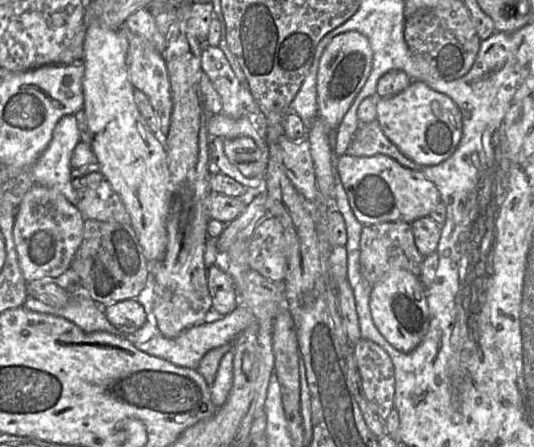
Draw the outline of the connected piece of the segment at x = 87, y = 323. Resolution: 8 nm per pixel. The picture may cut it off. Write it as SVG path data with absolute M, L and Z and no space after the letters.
M79 286L68 289L72 296L70 301L63 307L55 308L30 296L28 296L23 306L38 313L64 317L87 333L105 331L112 334L120 334L107 320L103 307L83 292Z

